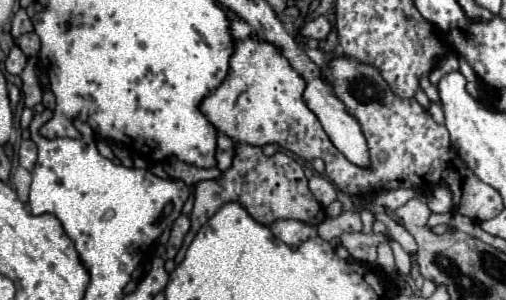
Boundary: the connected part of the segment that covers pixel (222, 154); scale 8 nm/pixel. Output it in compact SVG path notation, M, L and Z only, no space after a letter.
M218 132L216 134L216 166L220 170L228 170L230 164L232 164L232 158L234 158L234 140L228 138L226 134Z

